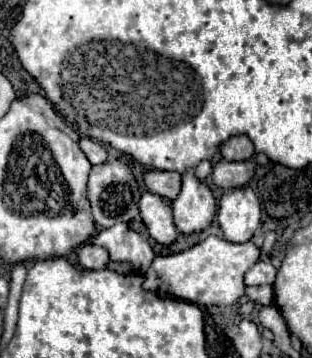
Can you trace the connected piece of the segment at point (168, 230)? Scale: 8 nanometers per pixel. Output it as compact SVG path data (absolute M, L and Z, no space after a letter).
M145 191L139 201L139 211L141 211L143 223L149 235L157 243L169 245L177 239L177 227L173 223L173 213L171 213L169 203L163 197Z

